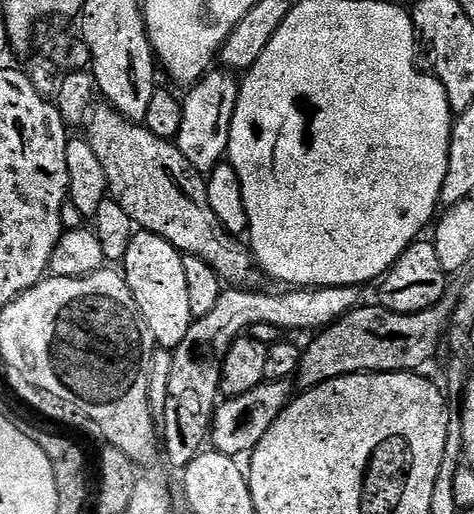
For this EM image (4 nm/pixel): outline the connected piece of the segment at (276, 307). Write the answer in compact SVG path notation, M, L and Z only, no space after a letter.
M240 286L223 289L218 304L193 321L182 344L173 351L167 402L162 413L162 444L164 454L166 452L174 466L187 467L207 443L220 400L221 364L234 339L241 337L251 325L260 323L272 324L286 332L321 330L355 309L360 302L359 289L353 286L292 288L284 294L274 295L250 290Z

